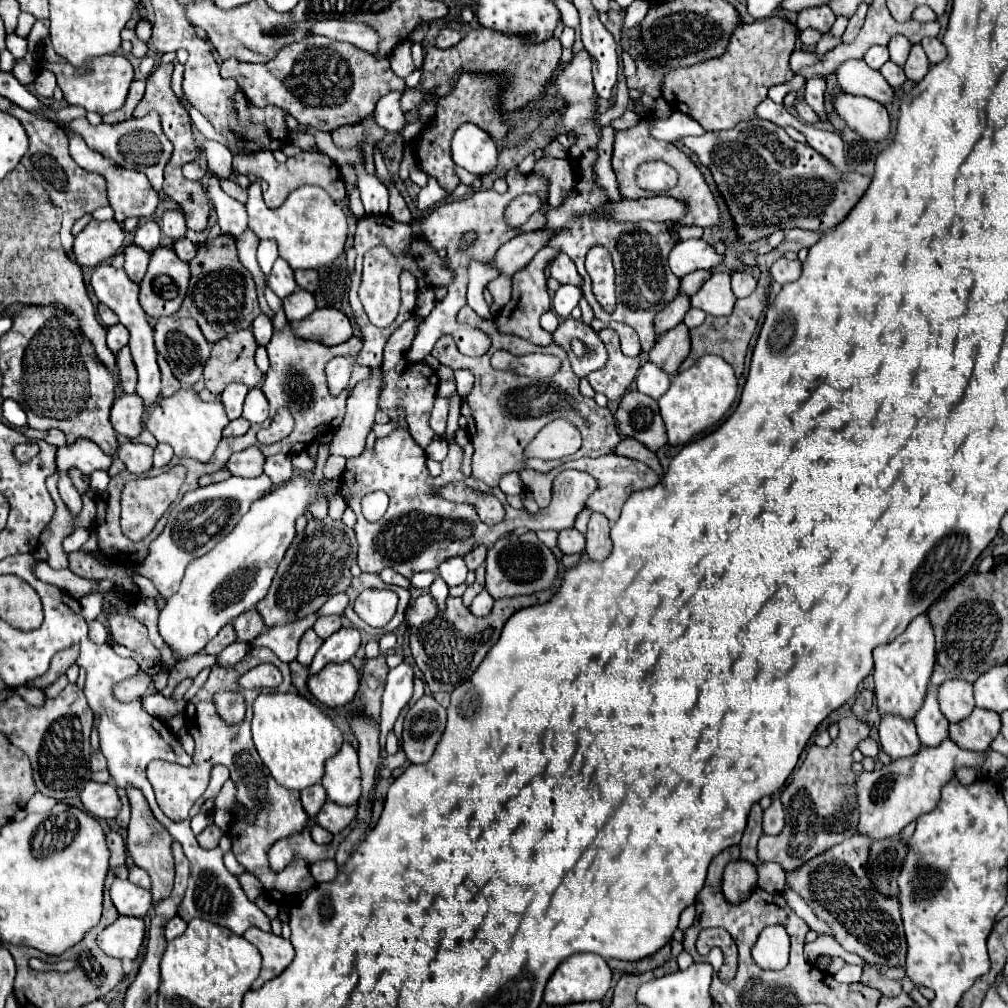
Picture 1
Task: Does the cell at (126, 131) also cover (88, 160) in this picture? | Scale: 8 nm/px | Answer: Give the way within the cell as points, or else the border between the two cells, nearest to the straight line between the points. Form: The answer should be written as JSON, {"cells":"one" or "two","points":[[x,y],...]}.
{"cells":"two","points":[[69,134],[81,137],[82,141],[85,141],[85,144],[91,150],[102,154],[105,158],[113,161],[118,167],[142,172],[150,182]]}

